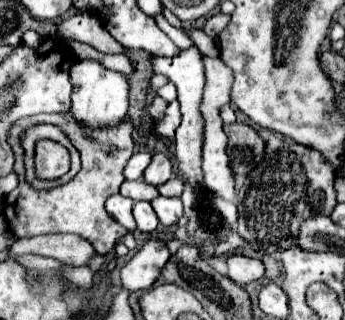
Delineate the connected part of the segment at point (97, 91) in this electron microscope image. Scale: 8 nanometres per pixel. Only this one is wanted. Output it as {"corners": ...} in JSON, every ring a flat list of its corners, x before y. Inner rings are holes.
{"corners":[[78,60,70,68,74,82,72,92,72,116,86,128,114,128,126,118,128,110,128,82,126,76,100,66,96,60]]}

